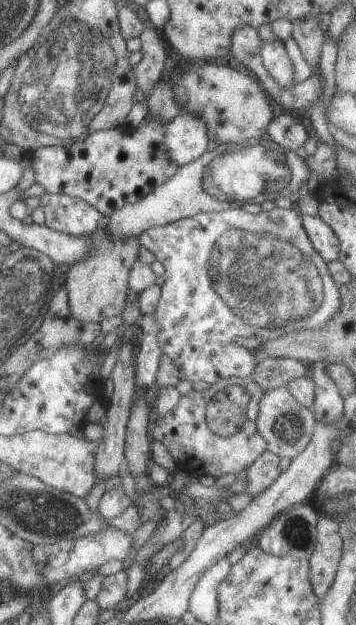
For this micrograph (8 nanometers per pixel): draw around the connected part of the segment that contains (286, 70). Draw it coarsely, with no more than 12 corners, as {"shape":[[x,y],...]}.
{"shape":[[263,41],[259,56],[280,89],[294,86],[294,69],[283,43]]}

